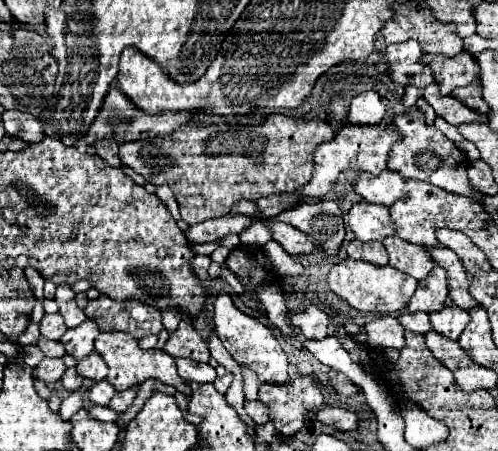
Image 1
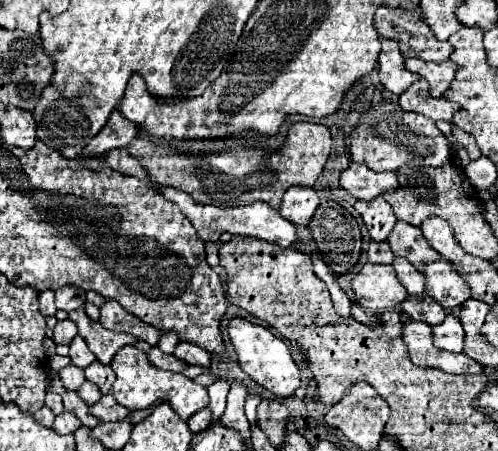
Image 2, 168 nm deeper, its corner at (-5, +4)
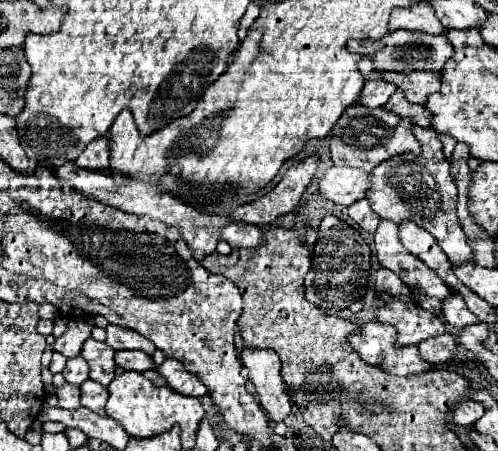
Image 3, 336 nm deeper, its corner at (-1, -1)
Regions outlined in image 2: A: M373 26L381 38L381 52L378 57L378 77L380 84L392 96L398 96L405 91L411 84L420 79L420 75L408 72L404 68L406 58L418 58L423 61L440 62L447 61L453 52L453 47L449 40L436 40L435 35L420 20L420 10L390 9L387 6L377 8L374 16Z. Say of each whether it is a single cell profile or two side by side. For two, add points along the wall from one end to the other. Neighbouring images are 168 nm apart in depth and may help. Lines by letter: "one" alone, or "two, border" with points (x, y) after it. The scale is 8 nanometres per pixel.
A: two, border (381, 39), (383, 37), (392, 39), (398, 45), (401, 55), (405, 58)

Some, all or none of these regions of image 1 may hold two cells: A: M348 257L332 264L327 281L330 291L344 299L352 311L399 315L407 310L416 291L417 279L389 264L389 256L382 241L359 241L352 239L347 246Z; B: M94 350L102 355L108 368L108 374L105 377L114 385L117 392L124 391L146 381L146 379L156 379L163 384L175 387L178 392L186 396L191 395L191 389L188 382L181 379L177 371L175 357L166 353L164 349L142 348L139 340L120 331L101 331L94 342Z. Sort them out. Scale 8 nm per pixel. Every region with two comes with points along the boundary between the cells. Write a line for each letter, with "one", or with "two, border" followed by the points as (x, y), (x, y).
A: two, border (349, 256), (370, 260), (376, 264), (388, 264)
B: one

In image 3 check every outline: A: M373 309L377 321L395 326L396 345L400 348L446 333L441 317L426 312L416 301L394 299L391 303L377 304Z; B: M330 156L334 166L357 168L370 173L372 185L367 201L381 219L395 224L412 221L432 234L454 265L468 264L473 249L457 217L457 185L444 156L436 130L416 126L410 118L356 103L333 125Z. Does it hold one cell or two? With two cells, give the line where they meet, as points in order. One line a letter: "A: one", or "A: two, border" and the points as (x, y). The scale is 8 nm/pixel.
A: one
B: two, border (415, 125), (413, 133), (419, 142), (420, 152), (396, 154), (380, 162), (370, 173)

